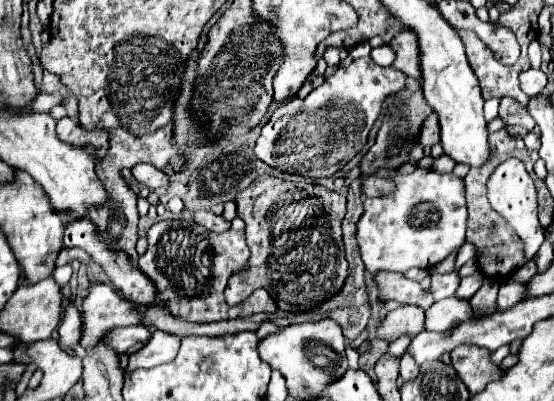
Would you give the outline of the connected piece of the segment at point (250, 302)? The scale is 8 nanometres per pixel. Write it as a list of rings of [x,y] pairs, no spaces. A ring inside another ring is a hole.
[[[161,220],[147,232],[147,252],[137,260],[139,268],[155,282],[165,310],[189,322],[219,322],[247,318],[257,312],[275,312],[277,306],[267,290],[255,290],[237,306],[227,306],[223,292],[227,280],[235,272],[243,272],[249,260],[243,230],[227,230],[221,234],[207,232],[193,220]]]

